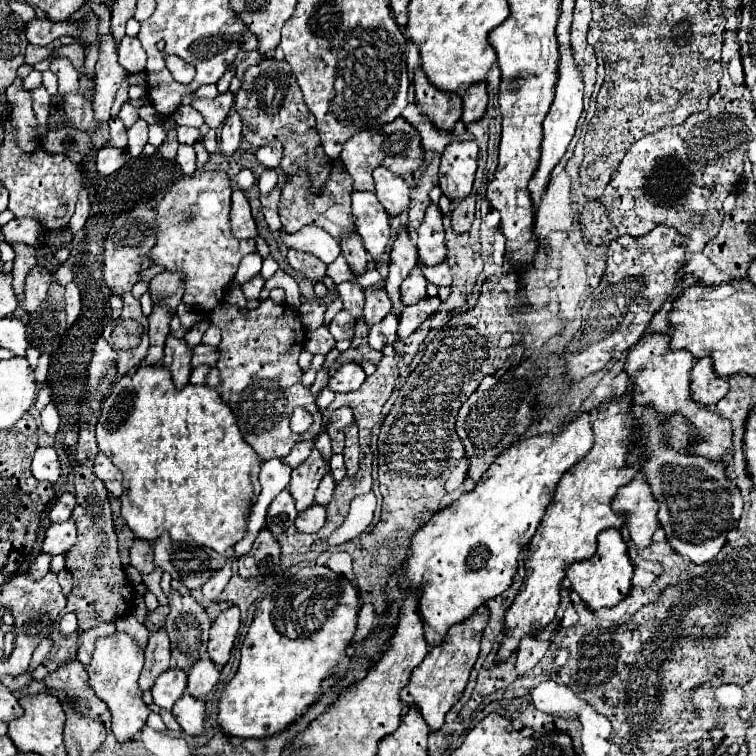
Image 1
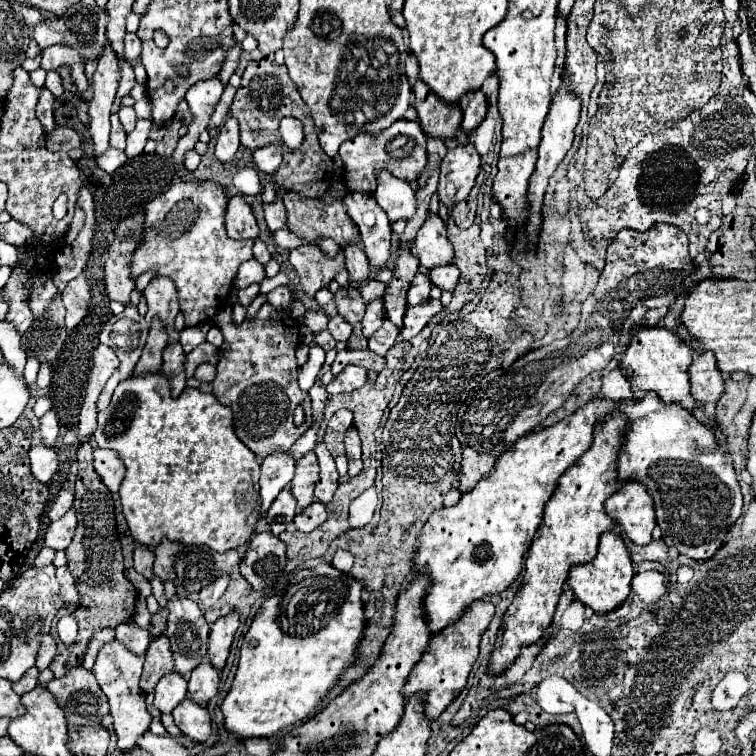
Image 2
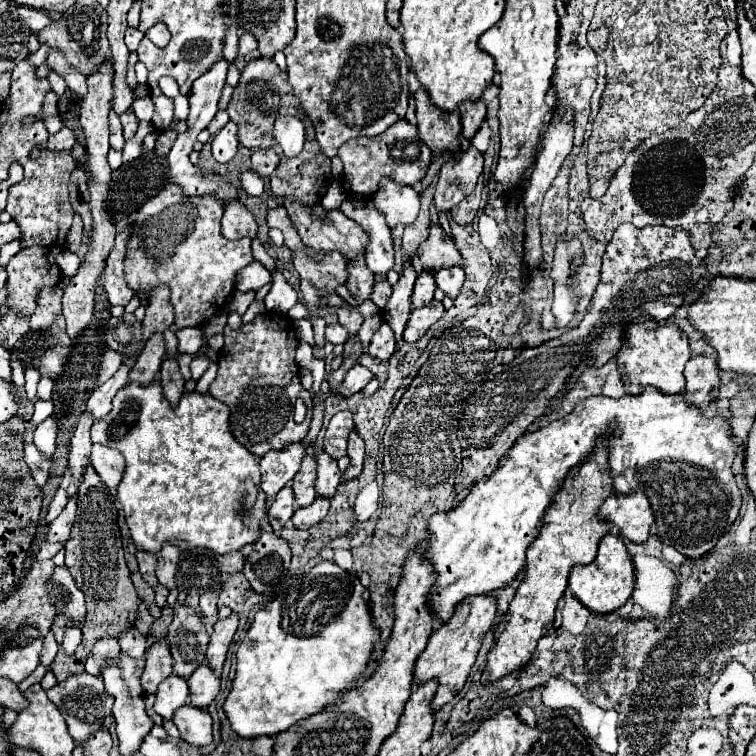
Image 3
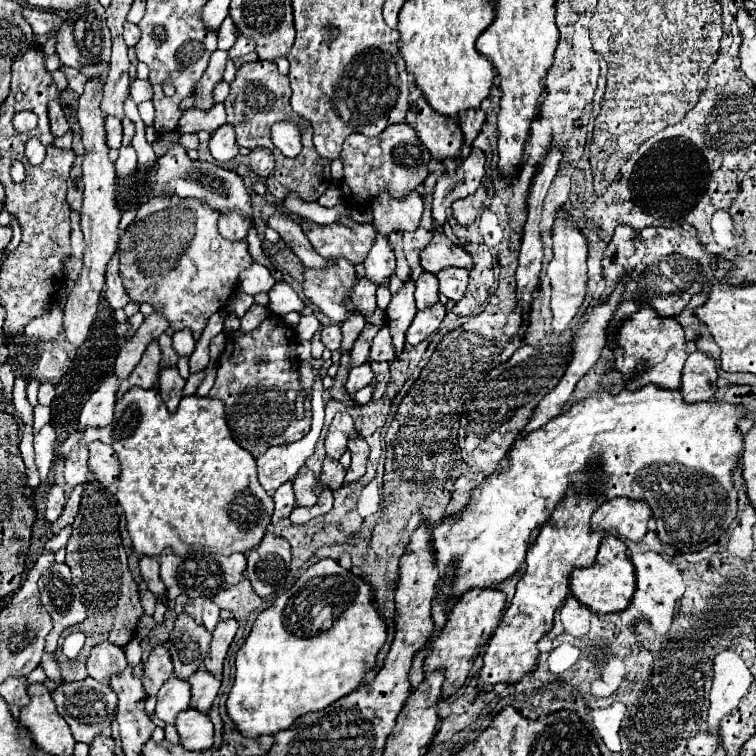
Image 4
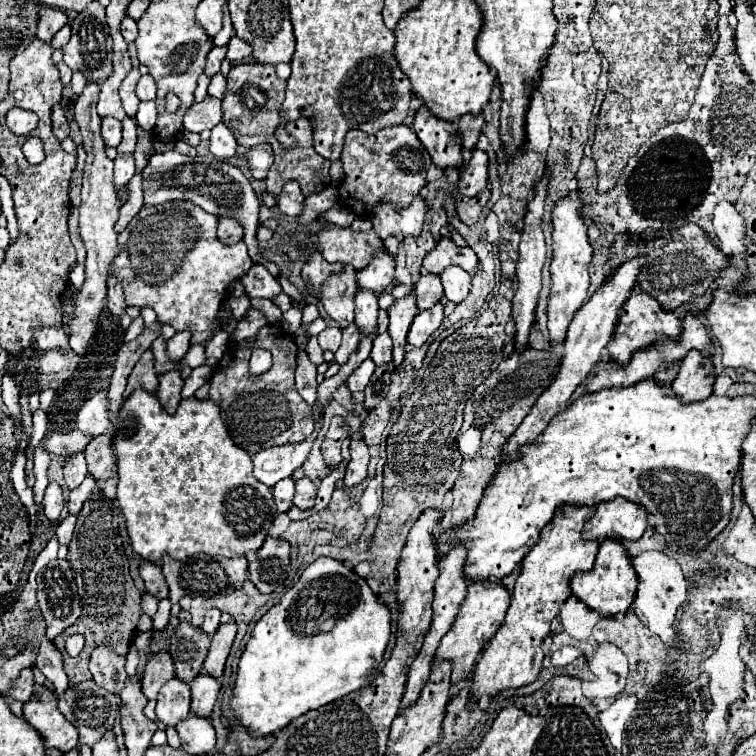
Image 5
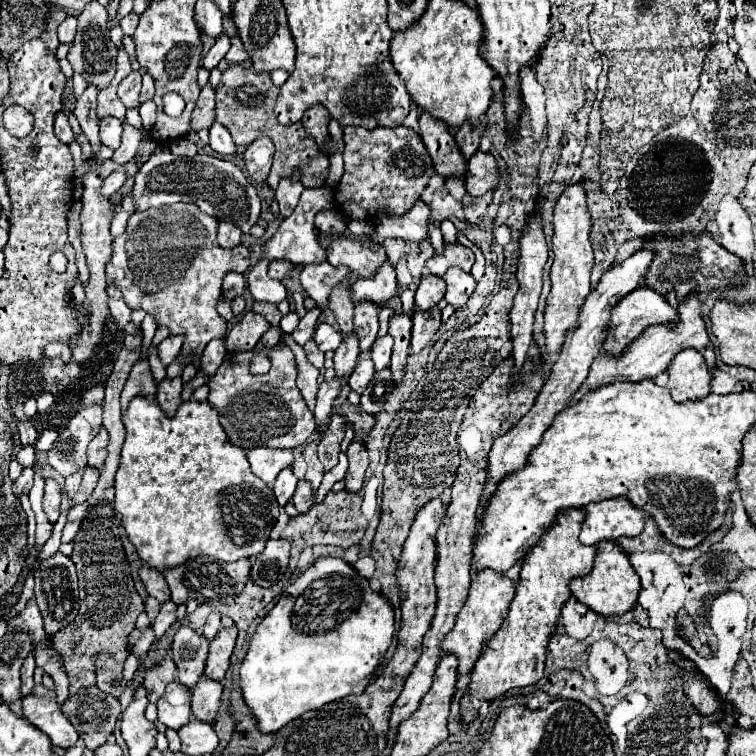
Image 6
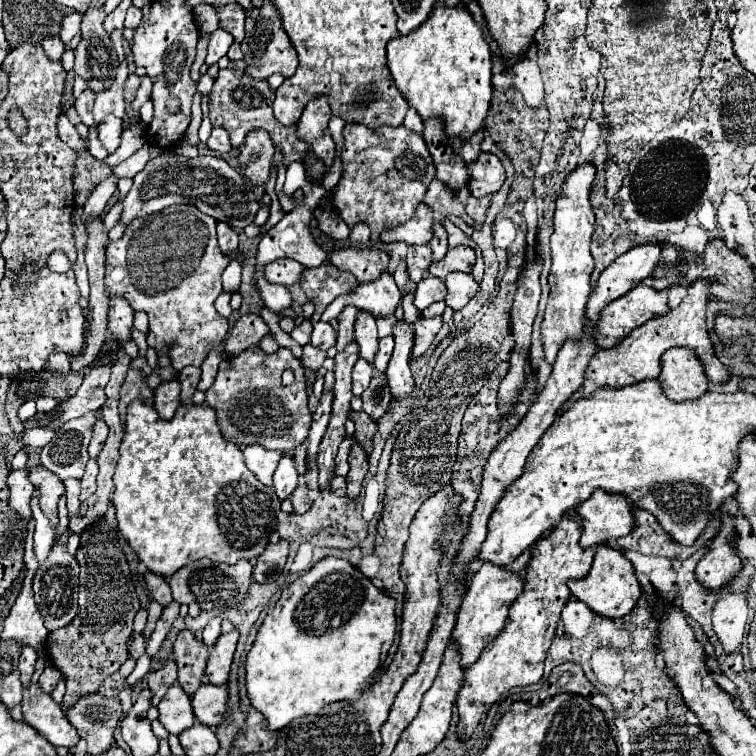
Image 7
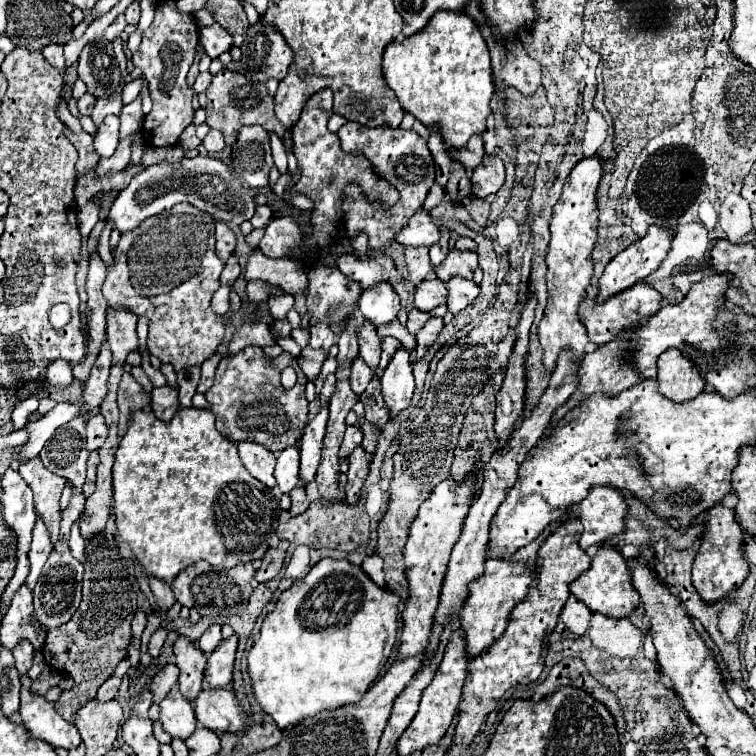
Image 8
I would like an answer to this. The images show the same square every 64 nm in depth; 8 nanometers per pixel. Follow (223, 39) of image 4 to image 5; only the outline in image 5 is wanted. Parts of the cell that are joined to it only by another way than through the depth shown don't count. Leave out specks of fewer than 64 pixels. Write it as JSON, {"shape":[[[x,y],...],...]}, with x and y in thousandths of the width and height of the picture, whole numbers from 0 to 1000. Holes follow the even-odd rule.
{"shape":[[[302,4],[295,8],[295,34],[291,42],[282,49],[283,58],[286,61],[300,60],[304,52],[311,46],[311,40],[307,37],[307,29],[304,29],[304,17],[302,12]]]}

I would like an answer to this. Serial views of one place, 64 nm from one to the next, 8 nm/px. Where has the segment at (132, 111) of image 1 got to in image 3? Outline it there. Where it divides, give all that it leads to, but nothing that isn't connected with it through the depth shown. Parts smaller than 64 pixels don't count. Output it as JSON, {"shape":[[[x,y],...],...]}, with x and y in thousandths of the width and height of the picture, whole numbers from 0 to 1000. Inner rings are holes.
{"shape":[[[164,148],[164,151],[159,151],[159,161],[164,167],[164,183],[172,185],[183,169],[183,156],[177,153],[177,148]]]}

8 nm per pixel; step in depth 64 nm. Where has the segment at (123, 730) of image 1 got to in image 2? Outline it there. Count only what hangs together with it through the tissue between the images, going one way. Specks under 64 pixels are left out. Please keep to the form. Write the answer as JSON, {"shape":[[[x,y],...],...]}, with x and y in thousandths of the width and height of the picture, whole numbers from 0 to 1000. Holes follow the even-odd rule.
{"shape":[[[148,847],[132,857],[127,876],[124,876],[124,884],[122,884],[132,913],[143,923],[146,944],[151,950],[151,968],[156,974],[156,987],[161,992],[169,992],[180,984],[180,979],[196,966],[198,950],[201,950],[193,939],[190,915],[183,907],[183,899],[188,892],[188,878],[190,878],[190,868],[180,868],[161,849]]]}

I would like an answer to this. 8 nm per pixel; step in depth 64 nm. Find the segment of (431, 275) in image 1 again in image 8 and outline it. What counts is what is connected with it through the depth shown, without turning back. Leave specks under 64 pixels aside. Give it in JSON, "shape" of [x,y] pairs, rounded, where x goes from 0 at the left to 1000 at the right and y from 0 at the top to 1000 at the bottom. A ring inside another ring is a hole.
{"shape":[[[601,365],[598,370],[593,370],[590,381],[593,381],[590,402],[598,415],[606,415],[608,410],[614,410],[635,389],[635,381],[630,373],[608,368],[608,365]]]}

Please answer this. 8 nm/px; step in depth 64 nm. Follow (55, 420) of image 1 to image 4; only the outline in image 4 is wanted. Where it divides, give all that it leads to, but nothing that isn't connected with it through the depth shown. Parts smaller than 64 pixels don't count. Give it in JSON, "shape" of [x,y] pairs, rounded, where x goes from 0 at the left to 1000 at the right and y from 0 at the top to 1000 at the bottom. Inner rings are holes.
{"shape":[[[66,561],[56,563],[53,571],[45,574],[45,595],[48,595],[48,616],[50,616],[50,624],[53,624],[53,632],[56,632],[56,640],[61,638],[63,632],[63,622],[69,616],[69,608],[71,608],[71,582],[74,582],[74,574],[71,574],[71,566]]]}

